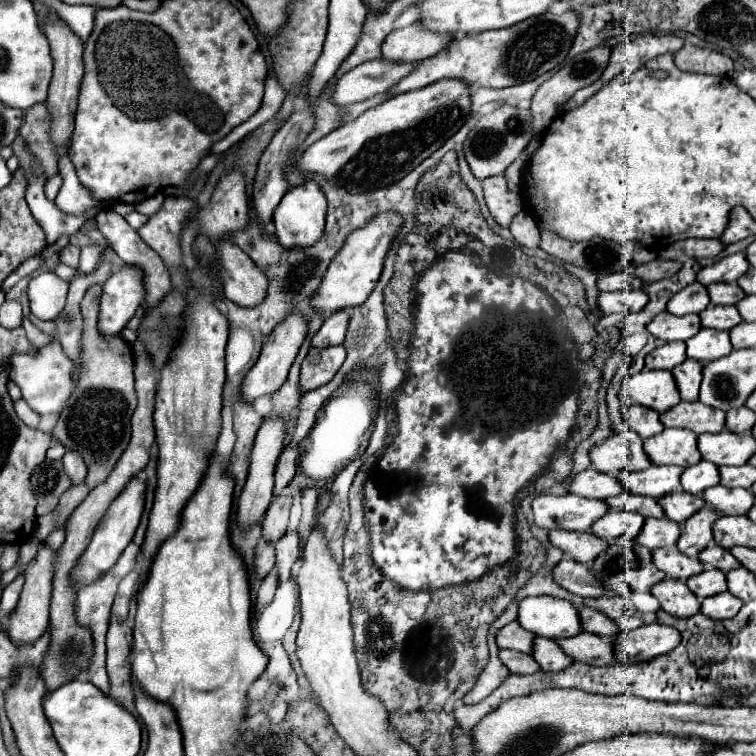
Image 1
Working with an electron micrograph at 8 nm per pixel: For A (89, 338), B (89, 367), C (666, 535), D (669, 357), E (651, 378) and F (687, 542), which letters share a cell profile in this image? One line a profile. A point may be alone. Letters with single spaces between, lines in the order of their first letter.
A B
C
D
E
F

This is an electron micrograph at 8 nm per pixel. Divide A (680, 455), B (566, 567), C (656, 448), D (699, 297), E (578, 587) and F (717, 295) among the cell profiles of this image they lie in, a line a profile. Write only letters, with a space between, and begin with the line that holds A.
A C
B E
D
F

